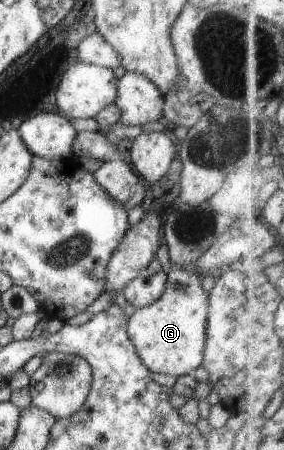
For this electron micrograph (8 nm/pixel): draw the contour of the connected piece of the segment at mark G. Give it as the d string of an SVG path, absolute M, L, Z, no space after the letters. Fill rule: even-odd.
M176 267L166 277L163 294L150 305L135 309L128 318L126 333L149 372L178 378L202 363L208 293L201 288L197 273L187 273L182 267Z

